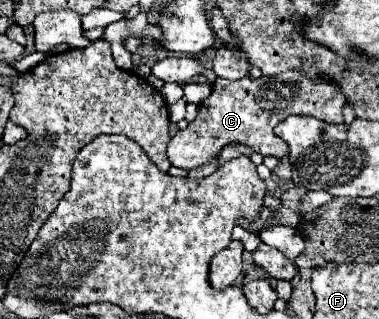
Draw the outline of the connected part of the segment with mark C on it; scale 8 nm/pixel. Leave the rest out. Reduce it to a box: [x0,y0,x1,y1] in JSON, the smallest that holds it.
[167,70,345,170]

